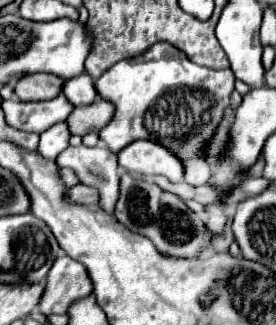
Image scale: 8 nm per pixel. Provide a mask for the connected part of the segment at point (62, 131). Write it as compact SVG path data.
M57 123L53 127L49 127L45 133L41 133L41 139L39 139L39 153L47 159L57 159L57 155L69 147L69 139L71 139L71 133L69 133L69 127L67 123Z

